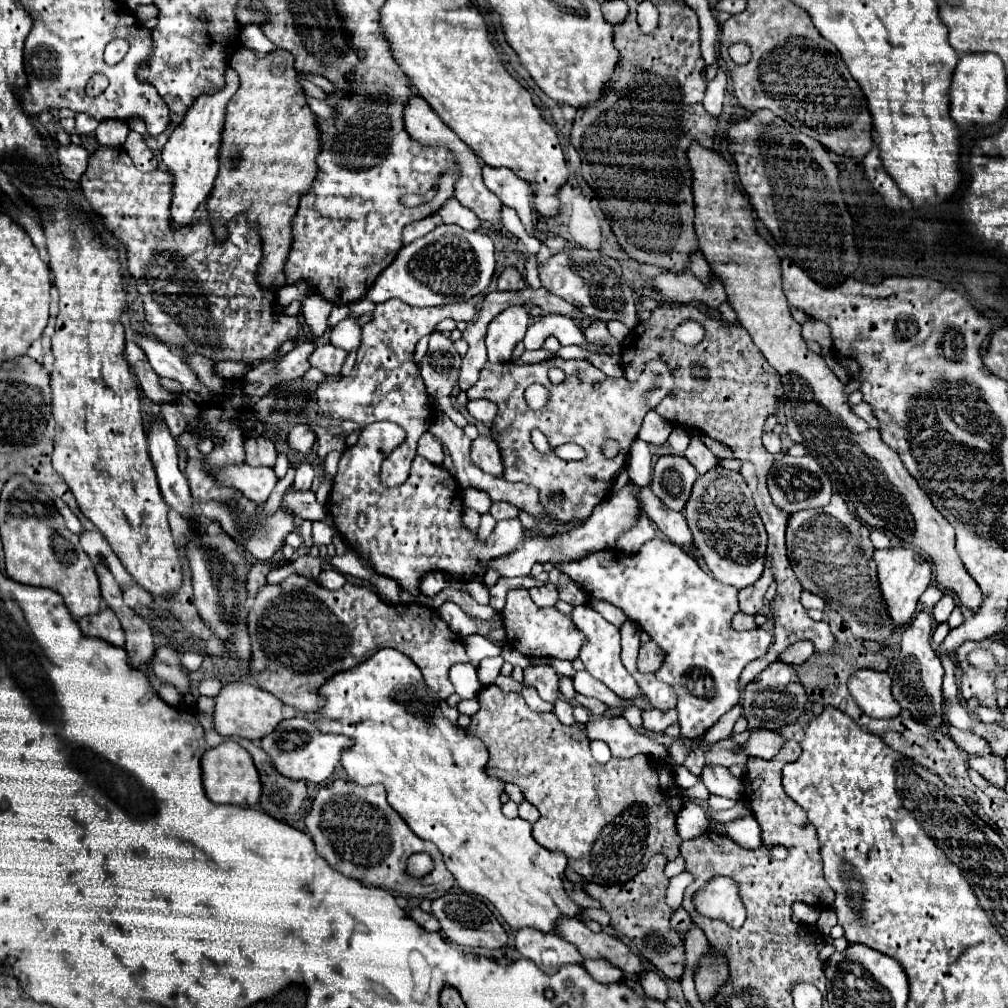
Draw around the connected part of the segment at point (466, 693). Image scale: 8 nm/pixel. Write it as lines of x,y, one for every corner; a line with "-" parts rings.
472,663
454,665
450,669
450,681
462,699
474,699
482,687
476,677
476,667

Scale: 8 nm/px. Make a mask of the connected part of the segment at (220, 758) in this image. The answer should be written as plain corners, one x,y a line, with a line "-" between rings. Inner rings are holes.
224,741
202,755
202,779
206,795
214,803
230,803
240,807
258,805
262,793
262,781
258,769
254,767
250,753
244,747
240,747
236,741

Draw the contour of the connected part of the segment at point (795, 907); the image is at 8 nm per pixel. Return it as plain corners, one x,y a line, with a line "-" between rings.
796,901
792,905
792,912
802,924
816,924
821,910
815,906

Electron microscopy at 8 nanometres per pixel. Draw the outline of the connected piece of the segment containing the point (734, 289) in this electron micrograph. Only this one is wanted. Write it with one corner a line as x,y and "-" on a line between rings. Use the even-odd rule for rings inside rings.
692,141
688,161
694,173
694,229
698,247
704,253
710,269
718,275
736,311
742,327
752,335
756,347
766,361
780,373
784,389
786,429
794,443
802,443
806,451
826,467
834,479
834,491
840,493
854,509
858,519
876,529
886,529
898,535
910,549
932,559
934,577
942,589
958,595
960,605
976,611
982,591
964,569
954,549
954,527
936,511
930,497
920,489
916,479
906,471
898,453
892,451
876,429
870,429
848,405
848,395
858,389
858,383
842,383
826,365
820,353
812,353
800,335
800,323
790,315
790,307
780,283
780,257
756,233
754,209
736,185
730,163
714,149

